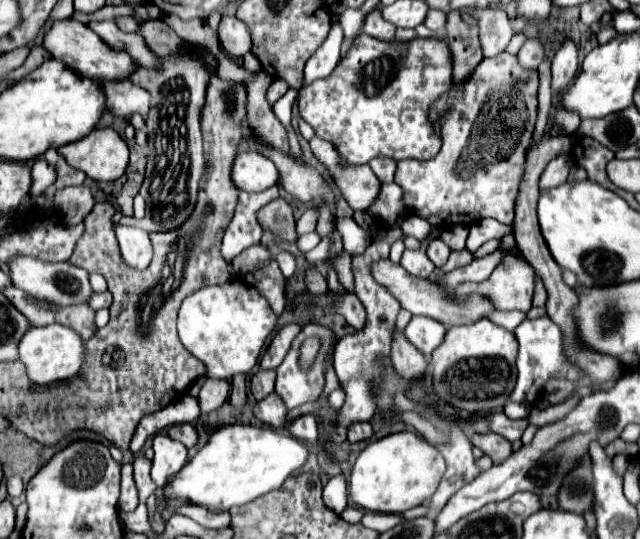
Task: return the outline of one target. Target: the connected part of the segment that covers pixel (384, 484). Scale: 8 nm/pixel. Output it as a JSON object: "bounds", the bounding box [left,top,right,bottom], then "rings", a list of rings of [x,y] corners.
{"bounds":[348,431,444,513],"rings":[[[412,431],[390,433],[368,443],[358,455],[348,481],[350,501],[354,507],[374,513],[404,513],[406,509],[418,507],[432,497],[444,475],[444,469],[444,457],[424,437]]]}

